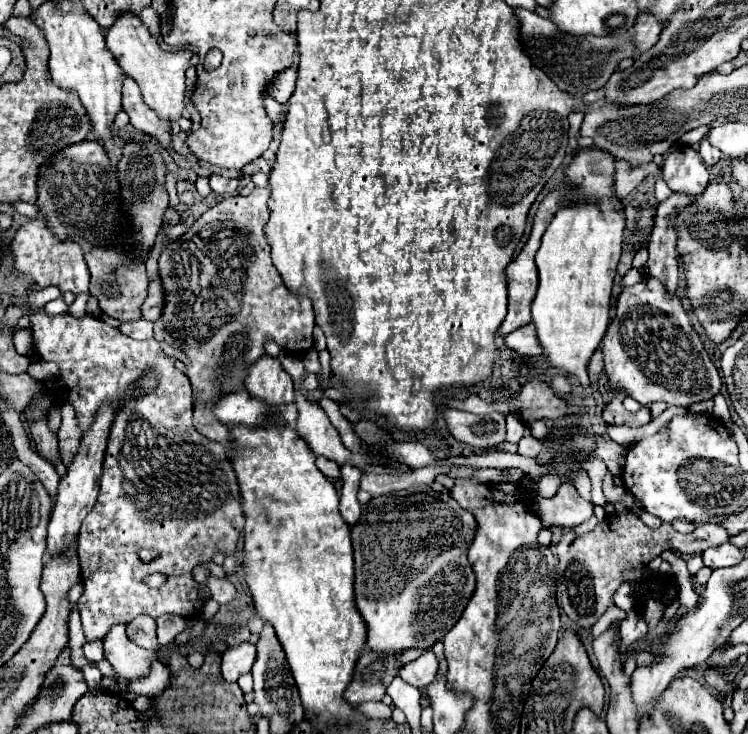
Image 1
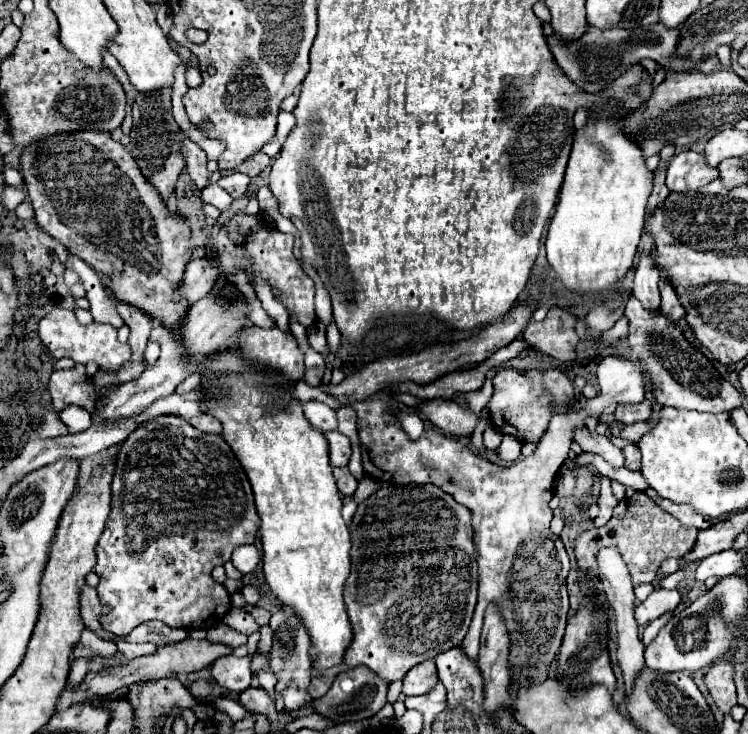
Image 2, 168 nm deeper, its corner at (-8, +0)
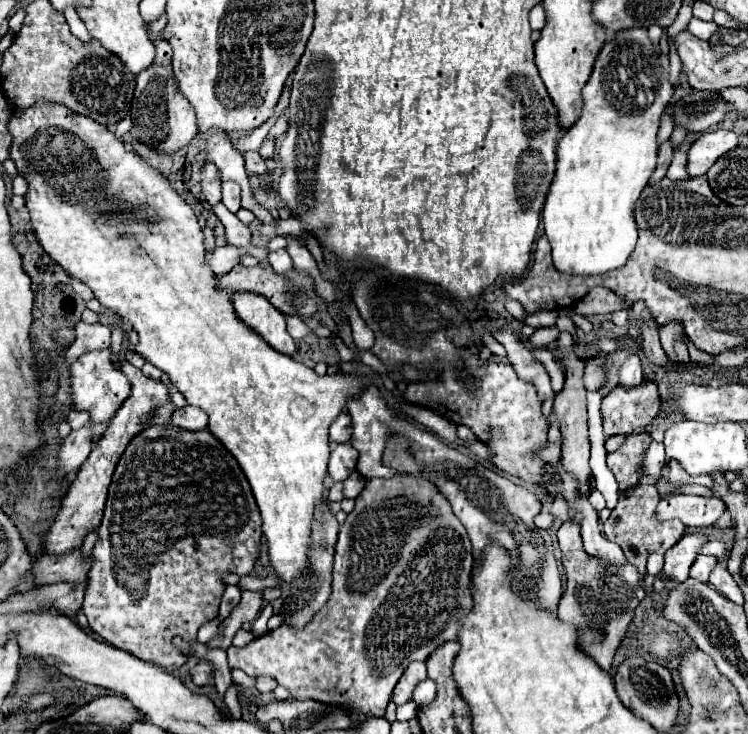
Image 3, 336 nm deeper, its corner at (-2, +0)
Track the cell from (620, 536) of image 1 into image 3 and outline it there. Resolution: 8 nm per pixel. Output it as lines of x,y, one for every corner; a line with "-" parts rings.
654,485
632,487
632,489
620,493
618,505
612,509
610,519
604,523
606,539
610,539
616,545
620,545
620,549
624,551
628,563
638,569
640,577
644,577
644,573
646,573
646,559
648,559
648,555
652,555
652,553
666,553
668,549
672,549
682,539
682,535
686,531
686,525
680,519
658,521
656,519
658,503
660,503
660,495
658,495

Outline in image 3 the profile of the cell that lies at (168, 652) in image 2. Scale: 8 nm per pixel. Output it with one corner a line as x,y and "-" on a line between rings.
242,591
242,599
240,603
232,609
232,613
220,623
218,627
218,635
214,639
210,639
210,643
206,643
210,649
218,647
218,649
228,649
232,645
232,637
234,633
244,625
250,623
258,617
258,611
262,607
262,595
258,591

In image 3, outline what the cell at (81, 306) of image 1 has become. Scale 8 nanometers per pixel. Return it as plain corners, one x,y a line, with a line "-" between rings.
76,323
76,339
73,344
64,351
64,361
74,363
82,353
102,350
110,346
111,330
98,323

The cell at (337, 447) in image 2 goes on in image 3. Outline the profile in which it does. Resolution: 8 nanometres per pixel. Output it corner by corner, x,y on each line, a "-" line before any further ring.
350,443
332,445
330,463
328,463
328,475
334,481
344,481
354,471
356,459
358,459
358,451

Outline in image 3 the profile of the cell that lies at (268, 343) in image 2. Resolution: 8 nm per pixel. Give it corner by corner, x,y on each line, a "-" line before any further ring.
246,293
234,295
232,305
242,323
254,329
272,349
286,355
292,355
296,351
296,343
286,331
284,315
274,305
270,305
268,299
262,299
254,293

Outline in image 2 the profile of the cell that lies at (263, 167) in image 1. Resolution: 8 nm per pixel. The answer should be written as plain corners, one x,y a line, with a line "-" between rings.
258,151
256,155
250,155
250,157
248,157
248,161
244,161
244,163
240,163
240,165
236,165
236,169
234,169
234,171
246,173
248,177
256,177
256,175
260,175
260,171
262,171
264,167
268,167
268,165
270,165
271,161
272,159
270,159
266,153

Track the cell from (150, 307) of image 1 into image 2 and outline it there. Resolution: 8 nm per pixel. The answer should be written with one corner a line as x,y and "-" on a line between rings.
206,257
194,259
186,267
184,283
178,289
178,295
186,297
188,303
196,303
198,299
202,299
212,291
218,277
220,277
220,269
210,259

